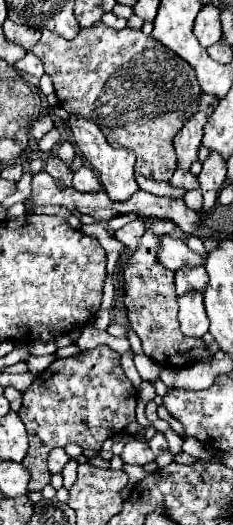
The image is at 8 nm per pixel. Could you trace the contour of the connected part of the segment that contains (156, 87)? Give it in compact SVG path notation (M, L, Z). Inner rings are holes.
M102 21L80 29L72 41L44 29L32 53L42 59L44 71L54 81L60 105L68 113L90 117L112 147L136 153L140 175L154 181L170 181L176 161L164 113L168 113L168 105L200 105L202 89L190 63L142 31L114 31Z

